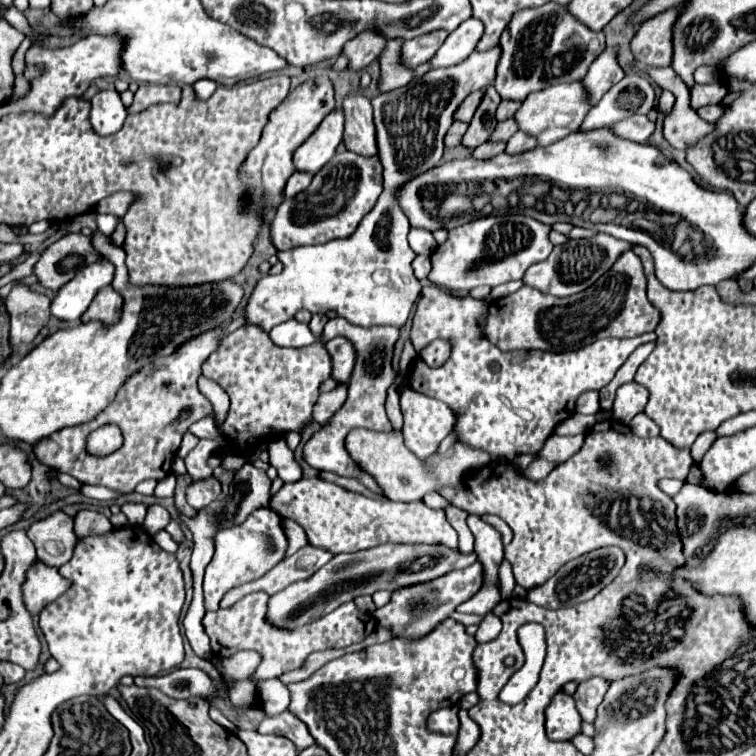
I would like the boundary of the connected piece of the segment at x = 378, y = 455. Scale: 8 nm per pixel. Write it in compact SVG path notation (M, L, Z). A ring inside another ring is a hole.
M392 385L387 394L386 412L392 422L391 432L370 432L370 430L352 430L346 438L350 452L354 452L354 460L360 464L362 470L368 474L374 474L374 482L380 486L382 496L388 500L398 502L414 502L422 500L424 494L436 492L438 486L460 486L462 472L470 470L474 466L486 466L490 462L490 454L478 448L472 448L458 440L458 436L452 432L444 442L440 444L438 452L428 460L420 462L406 446L402 432L402 412L400 412L400 392L395 385ZM410 482L410 483L409 483Z

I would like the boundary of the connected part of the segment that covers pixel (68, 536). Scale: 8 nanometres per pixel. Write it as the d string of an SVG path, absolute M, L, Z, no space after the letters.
M54 512L46 520L34 522L26 534L36 546L40 562L52 568L58 568L72 558L78 540L74 534L74 522L64 512Z

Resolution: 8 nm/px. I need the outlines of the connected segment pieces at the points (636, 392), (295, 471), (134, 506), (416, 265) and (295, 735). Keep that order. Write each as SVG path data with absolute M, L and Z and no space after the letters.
M628 382L618 388L616 400L614 400L614 420L622 424L630 424L630 420L644 412L644 406L648 402L648 390L642 384Z
M284 438L272 440L268 446L268 454L270 454L270 464L276 468L278 476L284 482L296 482L302 478L302 468L294 460L294 452L286 446Z
M125 503L124 506L122 506L122 512L126 514L130 526L140 526L140 524L144 522L147 507L142 503Z
M416 256L414 262L412 262L412 268L414 268L414 274L418 280L424 280L430 272L430 258L428 256Z
M284 710L282 714L276 714L276 716L266 716L260 722L258 732L286 736L288 740L294 742L294 746L298 750L304 750L314 744L314 738L308 734L308 728L304 726L304 722L300 718L296 718L290 710Z

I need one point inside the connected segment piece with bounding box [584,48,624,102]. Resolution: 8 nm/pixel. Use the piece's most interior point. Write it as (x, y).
(604, 72)

